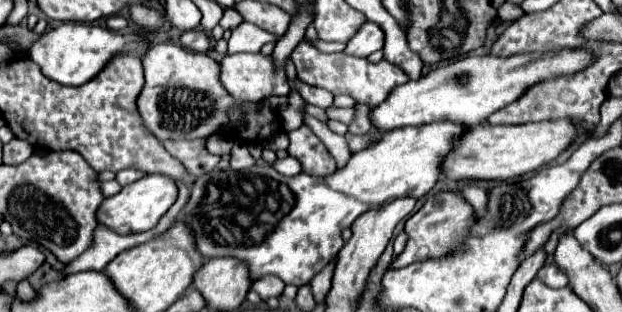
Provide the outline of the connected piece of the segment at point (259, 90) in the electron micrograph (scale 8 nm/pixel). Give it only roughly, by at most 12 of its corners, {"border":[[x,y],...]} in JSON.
{"border":[[261,53],[225,55],[221,85],[237,101],[289,95]]}

